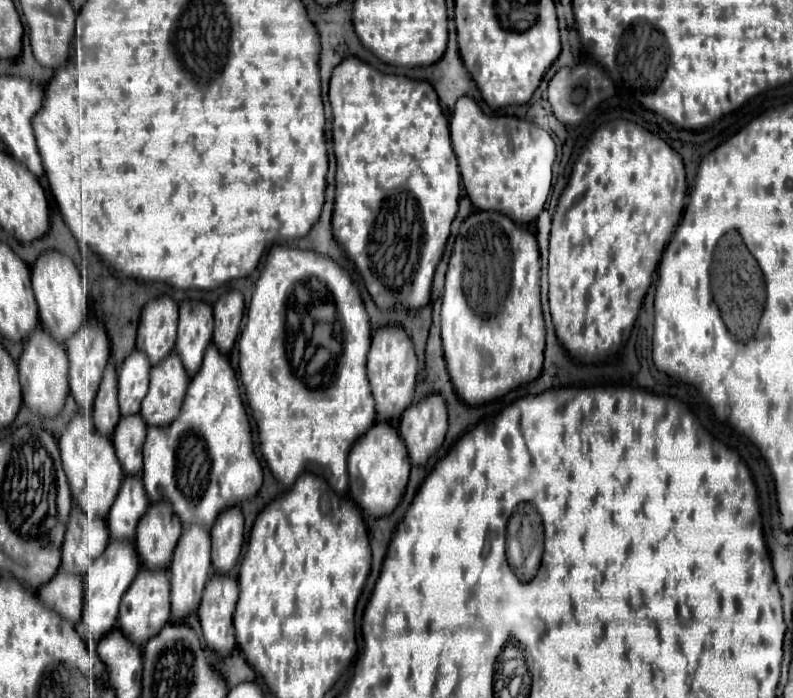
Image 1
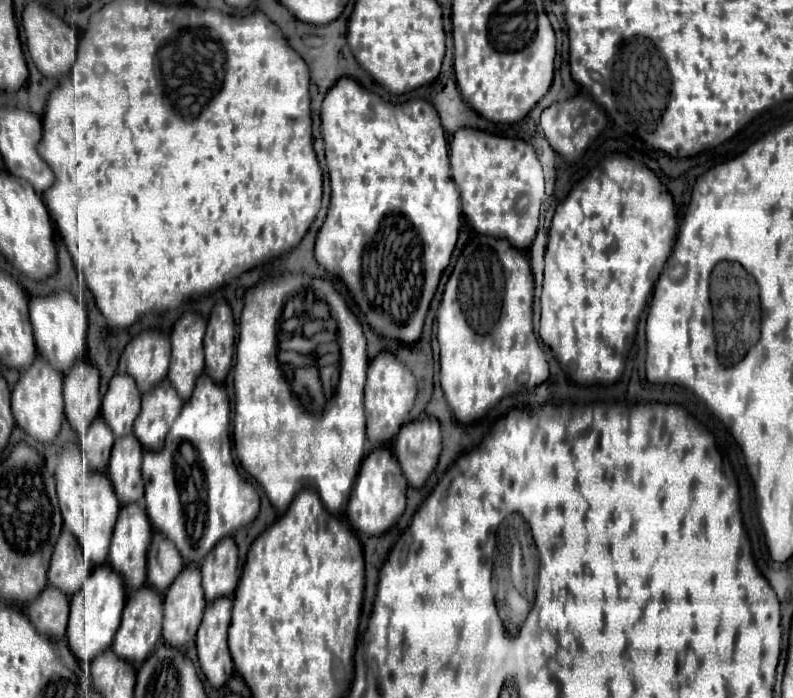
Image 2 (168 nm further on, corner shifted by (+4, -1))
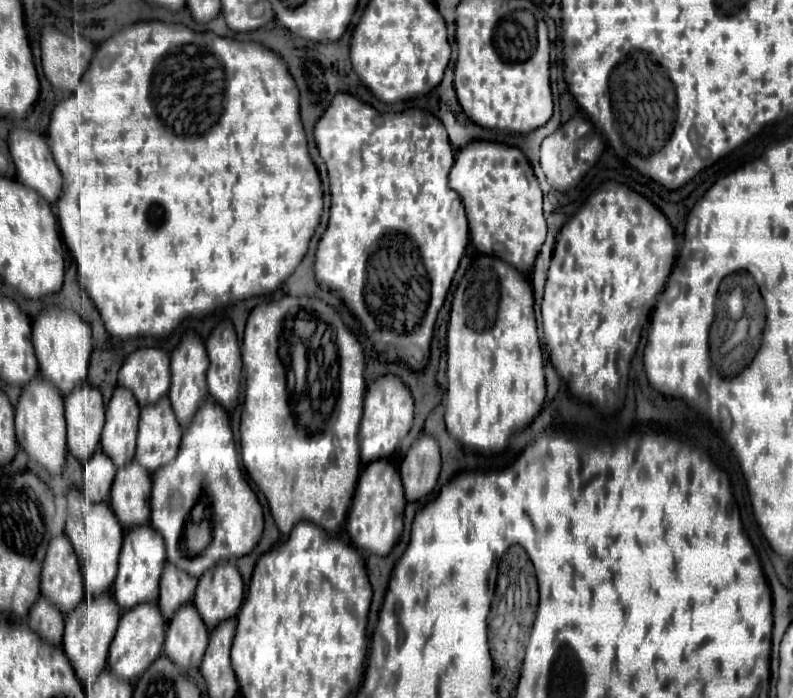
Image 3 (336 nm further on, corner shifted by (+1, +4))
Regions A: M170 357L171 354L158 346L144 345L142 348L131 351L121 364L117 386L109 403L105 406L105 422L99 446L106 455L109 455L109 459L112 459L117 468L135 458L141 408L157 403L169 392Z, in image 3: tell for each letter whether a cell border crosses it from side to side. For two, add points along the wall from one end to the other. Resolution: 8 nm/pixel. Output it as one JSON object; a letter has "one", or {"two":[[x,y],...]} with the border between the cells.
{"A":{"two":[[117,384],[125,386],[141,407]]}}

